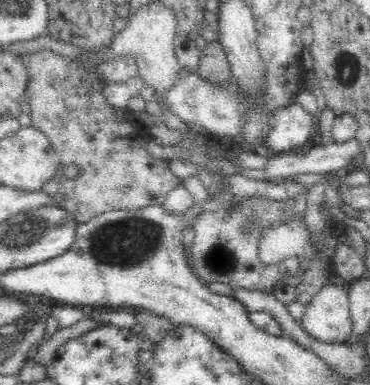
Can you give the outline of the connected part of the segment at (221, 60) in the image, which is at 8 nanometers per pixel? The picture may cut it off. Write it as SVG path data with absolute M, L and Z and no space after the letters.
M220 41L208 42L205 49L201 51L197 74L216 87L233 82L230 63Z

